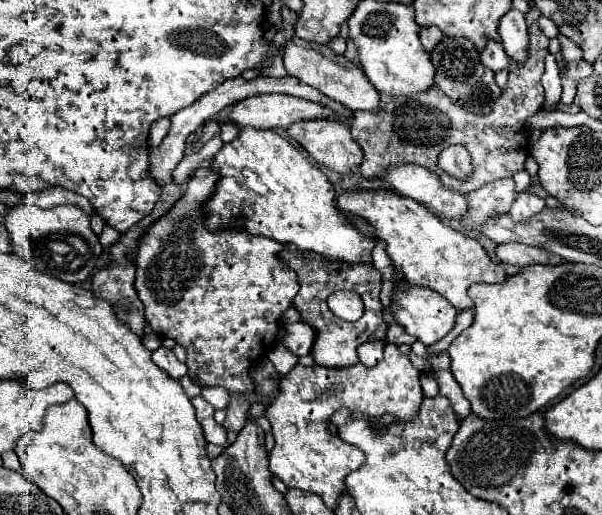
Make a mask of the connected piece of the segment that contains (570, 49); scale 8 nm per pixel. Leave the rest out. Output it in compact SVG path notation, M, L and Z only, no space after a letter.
M559 34L558 39L561 44L561 52L566 61L577 63L582 59L582 50L569 38Z

